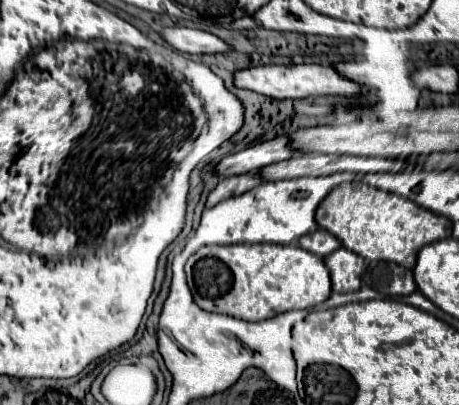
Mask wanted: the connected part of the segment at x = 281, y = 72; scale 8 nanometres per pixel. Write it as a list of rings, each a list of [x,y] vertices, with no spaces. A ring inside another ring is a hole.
[[[265,64],[255,68],[243,68],[233,74],[233,84],[237,88],[247,88],[271,98],[307,98],[307,96],[325,96],[325,94],[355,96],[361,90],[351,80],[339,76],[331,66],[319,66],[319,64],[291,64],[291,66]]]

